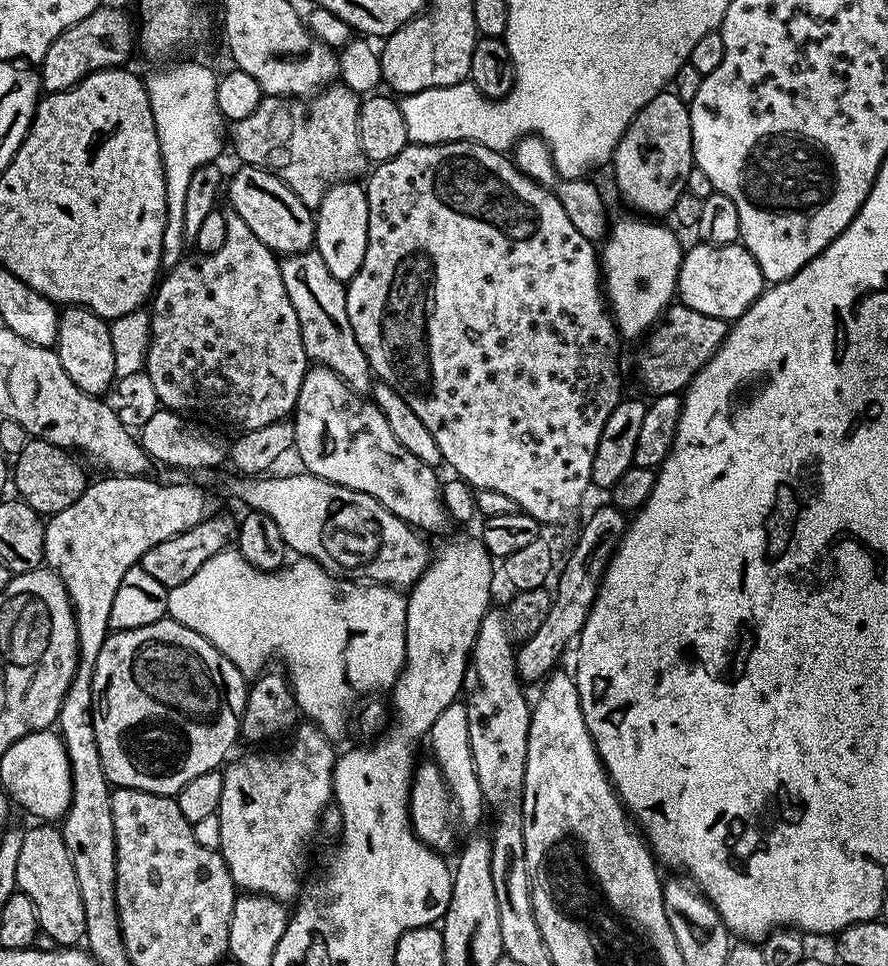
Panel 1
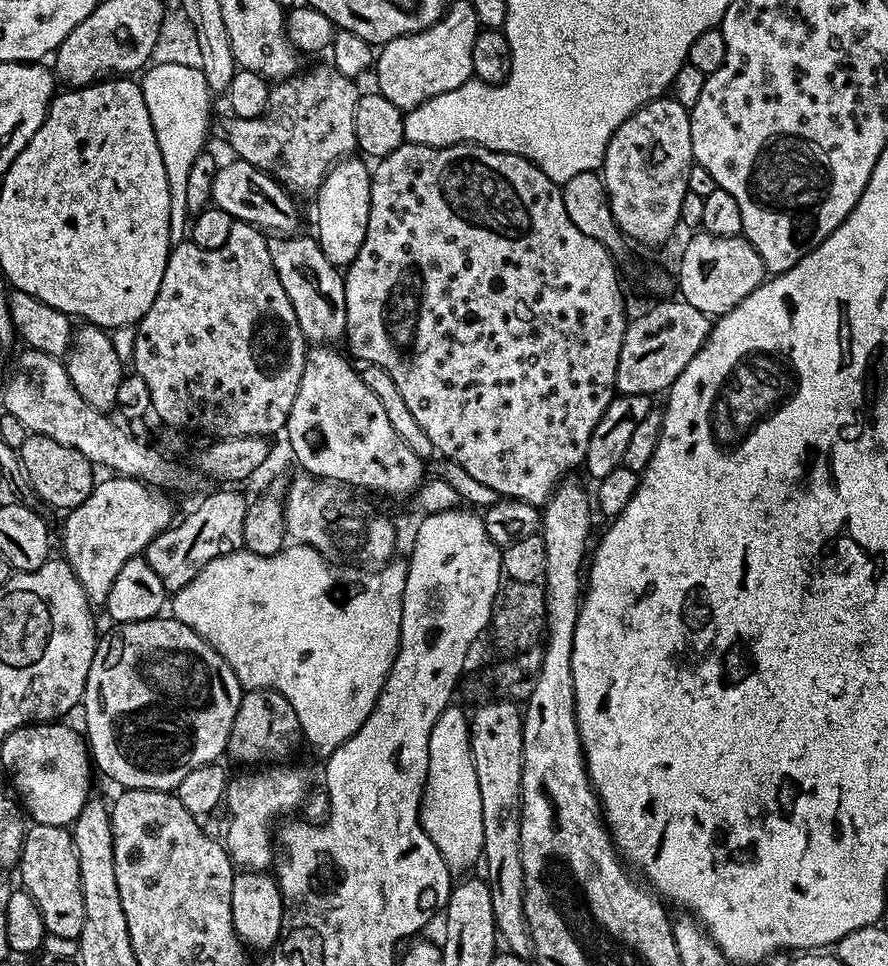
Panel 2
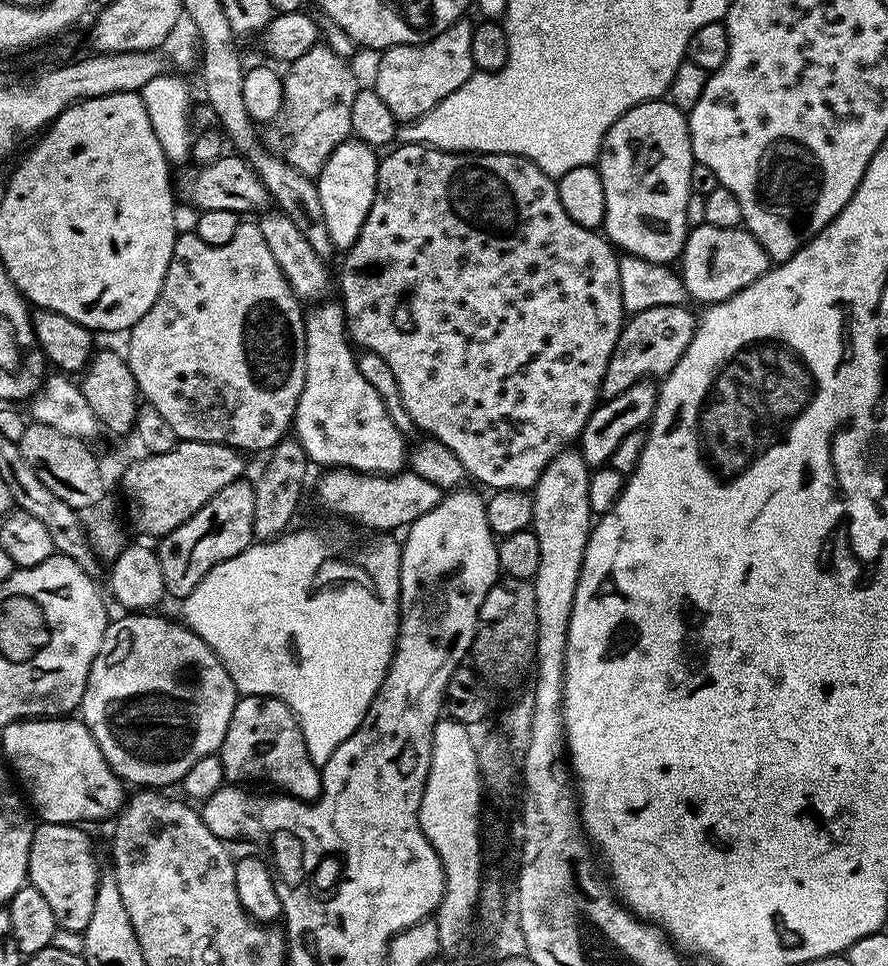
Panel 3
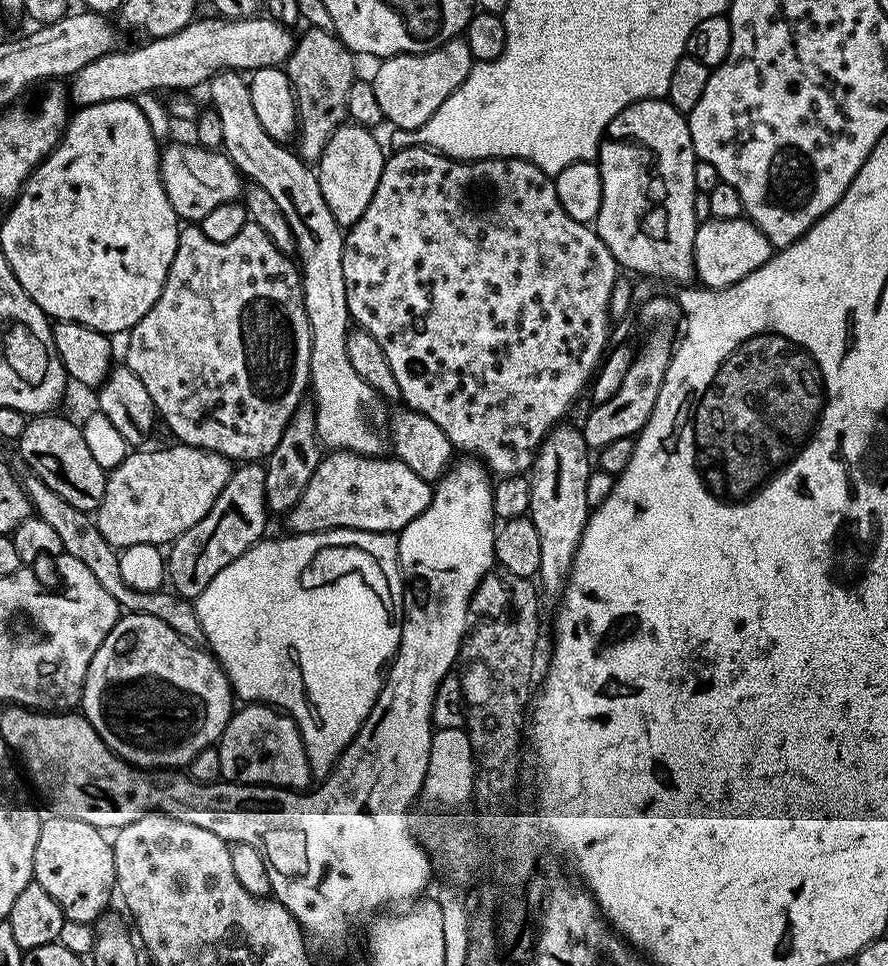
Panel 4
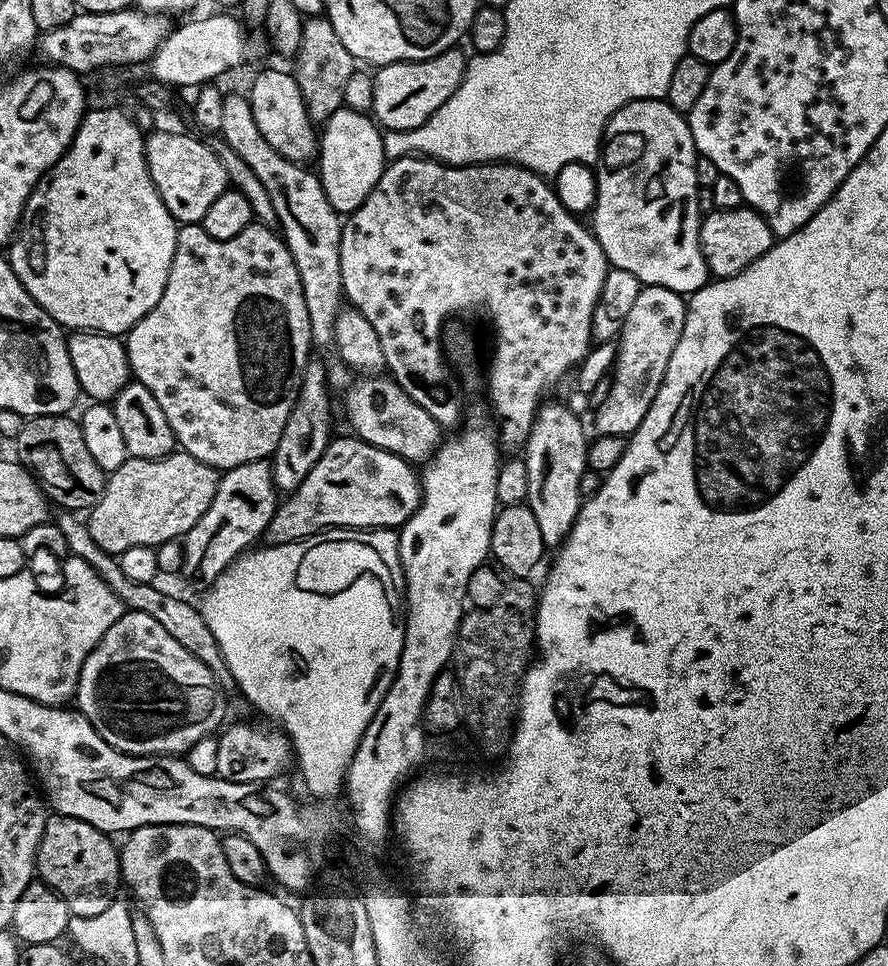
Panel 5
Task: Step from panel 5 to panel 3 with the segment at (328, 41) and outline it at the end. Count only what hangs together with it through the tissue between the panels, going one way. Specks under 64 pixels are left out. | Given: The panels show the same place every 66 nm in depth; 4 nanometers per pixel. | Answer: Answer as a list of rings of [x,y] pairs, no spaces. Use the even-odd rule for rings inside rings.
[[[317,46],[287,65],[286,110],[267,125],[268,133],[263,133],[262,140],[272,155],[294,166],[303,176],[319,176],[326,158],[352,136],[350,110],[362,84],[356,81],[356,72],[348,64],[351,63],[334,54],[334,50]]]

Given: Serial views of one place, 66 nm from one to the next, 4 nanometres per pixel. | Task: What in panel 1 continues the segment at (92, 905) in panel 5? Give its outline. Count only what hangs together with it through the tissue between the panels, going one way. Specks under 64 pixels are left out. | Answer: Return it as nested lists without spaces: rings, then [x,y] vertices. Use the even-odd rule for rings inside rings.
[[[48,822],[35,826],[37,828],[27,829],[22,838],[16,887],[26,894],[26,898],[30,898],[30,902],[34,902],[40,931],[54,938],[58,946],[79,945],[84,940],[86,910],[82,910],[82,894],[78,890],[74,862],[70,862],[70,850],[66,850],[64,833]]]

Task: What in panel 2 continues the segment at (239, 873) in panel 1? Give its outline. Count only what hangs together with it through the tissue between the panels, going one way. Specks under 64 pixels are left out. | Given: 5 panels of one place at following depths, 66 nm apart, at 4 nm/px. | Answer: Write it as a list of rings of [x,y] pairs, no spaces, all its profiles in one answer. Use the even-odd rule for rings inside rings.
[[[281,762],[271,766],[260,766],[255,770],[248,770],[245,776],[229,779],[226,793],[226,809],[228,808],[228,840],[226,847],[233,865],[244,870],[268,870],[273,867],[274,829],[278,822],[291,817],[292,812],[304,800],[308,792],[308,776],[300,768],[291,768],[291,763]]]

